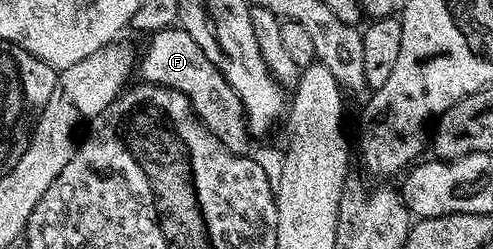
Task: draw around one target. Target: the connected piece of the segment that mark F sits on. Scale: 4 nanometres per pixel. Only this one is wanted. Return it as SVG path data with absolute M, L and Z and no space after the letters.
M181 27L164 28L162 32L154 32L148 37L149 45L145 53L139 56L139 76L146 84L162 84L165 88L177 90L191 102L193 113L204 124L215 138L231 154L244 156L250 151L251 137L245 124L245 111L239 102L239 94L231 90L227 78L219 74L219 70L199 50L195 38L187 34Z

